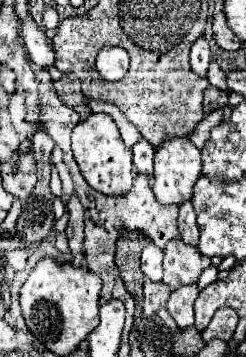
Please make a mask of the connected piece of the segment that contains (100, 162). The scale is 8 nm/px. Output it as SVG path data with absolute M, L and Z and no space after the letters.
M91 114L89 120L77 124L71 136L71 150L83 178L93 190L105 196L123 196L131 190L135 178L135 170L131 162L133 154L125 148L121 134L109 114Z

